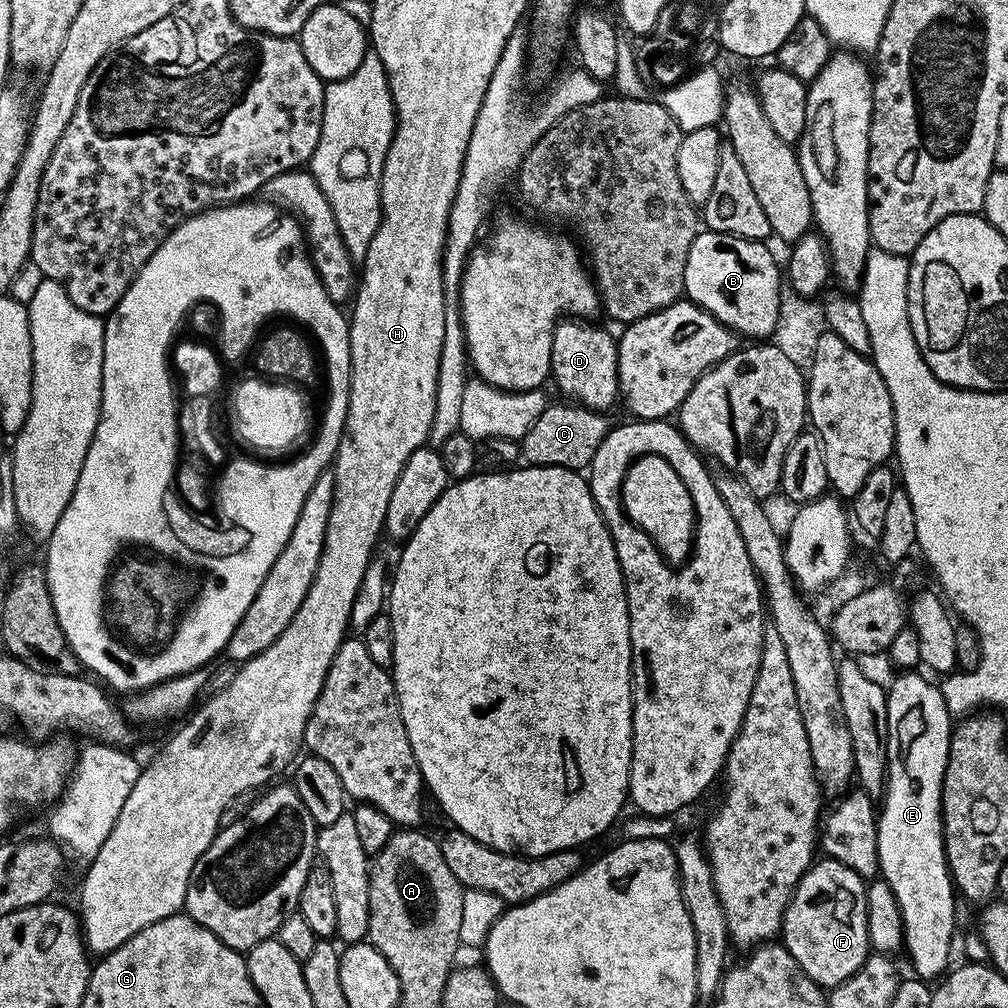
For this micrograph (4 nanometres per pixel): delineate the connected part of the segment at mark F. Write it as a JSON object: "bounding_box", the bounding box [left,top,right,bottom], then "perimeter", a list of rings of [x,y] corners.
{"bounding_box":[782,858,868,990],"perimeter":[[[820,858],[806,870],[786,906],[782,943],[794,962],[825,990],[846,982],[868,961],[867,893],[865,877],[842,862]]]}

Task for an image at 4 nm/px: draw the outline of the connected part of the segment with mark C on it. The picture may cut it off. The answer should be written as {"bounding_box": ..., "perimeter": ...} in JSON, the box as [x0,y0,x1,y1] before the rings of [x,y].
{"bounding_box":[519,402,610,471],"perimeter":[[[574,402],[547,405],[534,426],[519,441],[521,461],[529,467],[558,466],[572,471],[585,471],[592,463],[598,446],[610,427],[607,415],[583,408]]]}

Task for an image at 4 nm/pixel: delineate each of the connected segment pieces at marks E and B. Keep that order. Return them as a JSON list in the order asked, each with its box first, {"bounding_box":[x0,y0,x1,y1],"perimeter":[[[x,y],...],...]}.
[{"bounding_box":[876,670,957,982],"perimeter":[[[908,670],[893,682],[892,688],[887,689],[888,694],[888,783],[884,790],[882,803],[878,808],[878,819],[876,822],[876,837],[878,838],[878,858],[880,859],[879,875],[888,883],[890,890],[894,890],[894,898],[898,898],[898,906],[902,910],[904,918],[904,945],[906,953],[912,959],[912,968],[917,977],[925,982],[935,981],[945,975],[949,967],[948,955],[952,952],[952,935],[956,932],[956,900],[957,893],[954,891],[954,881],[952,873],[948,870],[948,857],[944,854],[944,821],[942,819],[942,805],[940,799],[944,793],[944,775],[948,765],[948,755],[950,754],[950,742],[952,741],[952,730],[954,727],[954,717],[949,712],[944,695],[939,687],[931,684],[924,676],[919,676],[919,671]]]},{"bounding_box":[684,230,782,338],"perimeter":[[[701,230],[696,233],[694,242],[690,246],[690,258],[686,258],[686,274],[684,275],[684,296],[698,305],[702,310],[709,312],[714,319],[722,323],[729,331],[739,334],[741,337],[756,336],[752,338],[768,338],[776,331],[776,323],[778,322],[780,299],[782,295],[782,287],[780,288],[780,280],[782,284],[782,268],[774,258],[770,256],[770,251],[764,242],[758,240],[744,240],[740,236],[731,236],[730,234],[722,234],[721,232],[709,232]]]}]

